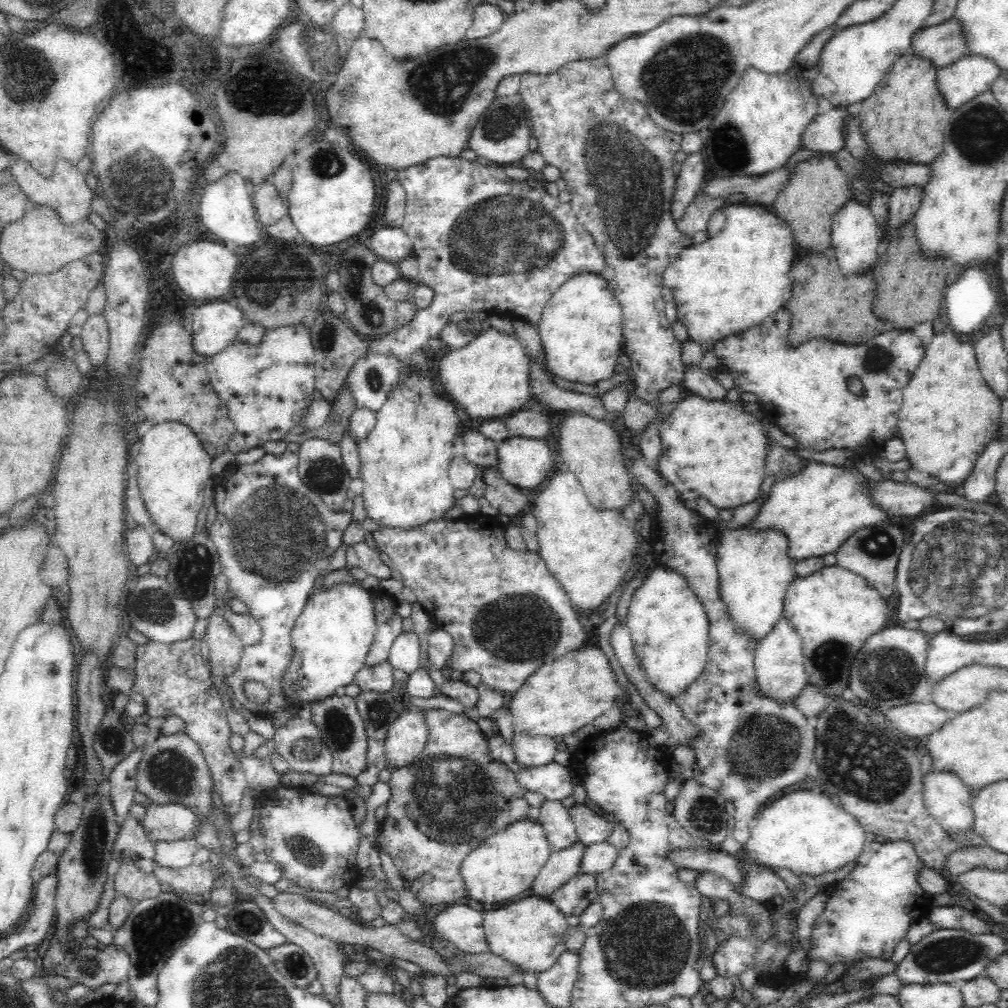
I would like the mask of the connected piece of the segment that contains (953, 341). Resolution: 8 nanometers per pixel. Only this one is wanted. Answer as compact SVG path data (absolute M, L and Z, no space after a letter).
M951 327L942 333L934 333L924 358L910 377L908 386L904 387L904 402L898 416L898 435L906 444L905 459L914 470L934 476L948 488L962 487L964 480L972 474L978 455L1000 426L1002 399L986 384L975 357L975 348L970 342L962 340Z

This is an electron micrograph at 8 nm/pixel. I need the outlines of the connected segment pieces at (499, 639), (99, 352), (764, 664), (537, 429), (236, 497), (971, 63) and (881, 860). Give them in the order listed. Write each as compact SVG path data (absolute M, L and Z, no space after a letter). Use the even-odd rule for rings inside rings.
M481 511L476 514L463 514L460 518L442 520L432 520L432 522L426 522L424 526L420 528L410 528L410 530L404 530L403 528L390 528L389 526L382 526L375 532L372 532L374 540L380 551L386 553L392 561L394 567L394 573L400 577L403 584L411 589L418 597L417 602L422 605L425 612L431 619L435 620L436 626L443 630L446 630L454 640L454 648L451 652L452 669L459 670L460 672L468 672L469 670L475 670L481 674L481 681L486 684L488 689L499 691L502 694L505 692L518 692L526 682L527 678L538 670L544 663L551 663L554 660L560 660L578 650L582 647L588 634L583 631L583 620L578 611L572 607L572 602L566 591L562 589L562 585L553 578L552 574L548 571L546 564L542 561L542 557L537 552L519 552L512 550L506 544L506 538L504 537L505 524L498 521L497 515L486 515Z
M102 312L89 315L79 337L90 358L90 363L93 365L93 370L104 364L107 360L110 343L108 323Z
M781 619L775 625L773 632L757 643L753 663L755 664L757 686L764 692L764 695L776 701L780 706L794 702L808 683L800 635L785 619Z
M530 410L515 411L504 422L510 437L546 438L550 434L550 418Z
M285 451L280 455L266 453L254 464L231 462L214 479L213 496L216 519L210 524L209 537L214 541L221 558L221 572L228 577L228 588L233 597L248 607L250 616L258 622L262 637L258 644L246 646L238 668L225 681L232 688L234 702L253 713L272 714L286 706L281 678L292 660L292 630L306 607L317 579L329 565L329 559L340 548L342 536L352 522L352 513L336 512L308 488L298 472L298 452ZM248 680L256 680L268 689L270 698L264 704L250 702L243 692Z
M965 54L956 62L938 69L938 74L936 74L936 87L938 87L938 93L944 99L946 107L954 112L960 109L966 102L973 100L975 96L991 90L994 82L1000 76L1000 69L990 59L980 54Z
M894 840L894 842L886 842L880 844L876 841L874 842L865 842L861 853L858 855L858 858L855 860L856 865L853 870L842 880L838 881L827 889L827 901L823 912L815 920L812 935L810 937L811 949L808 952L808 962L812 959L824 960L829 966L833 966L836 962L845 962L845 964L852 964L852 962L858 962L862 960L865 956L866 958L882 958L888 960L893 955L894 949L896 948L899 942L905 939L907 930L910 928L911 924L918 922L920 919L926 918L929 916L929 912L932 910L932 896L928 894L922 885L918 883L918 872L924 868L924 861L918 857L916 849L914 849L914 844L910 840Z

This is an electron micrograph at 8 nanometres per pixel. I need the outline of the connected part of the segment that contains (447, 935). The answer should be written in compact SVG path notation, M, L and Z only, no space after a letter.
M453 903L436 913L432 918L432 928L464 953L479 953L489 950L482 922L483 909Z

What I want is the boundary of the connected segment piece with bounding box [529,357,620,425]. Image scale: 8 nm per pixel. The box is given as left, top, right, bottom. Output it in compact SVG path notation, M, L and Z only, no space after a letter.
M533 357L529 358L529 367L531 396L536 398L538 402L542 402L544 406L548 406L548 408L552 408L552 410L560 410L562 413L583 412L588 416L593 416L594 418L604 420L608 423L613 423L615 425L620 424L619 421L617 421L617 423L614 422L614 420L616 420L615 416L612 416L606 412L606 408L604 408L603 404L601 403L600 396L594 396L593 394L584 394L558 387L553 382L553 375L547 370L545 363L538 363Z

